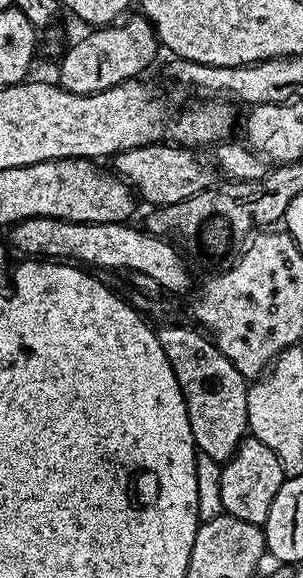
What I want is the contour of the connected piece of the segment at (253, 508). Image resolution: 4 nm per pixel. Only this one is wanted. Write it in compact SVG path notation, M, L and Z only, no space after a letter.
M248 436L239 443L232 458L228 462L222 463L220 470L223 471L219 474L217 488L221 492L221 504L224 511L233 515L237 520L245 520L254 526L262 526L269 516L269 508L273 505L273 496L277 496L277 488L281 488L284 479L281 460L277 460L273 448L269 448L269 444L261 444L261 440L257 440L253 436Z

